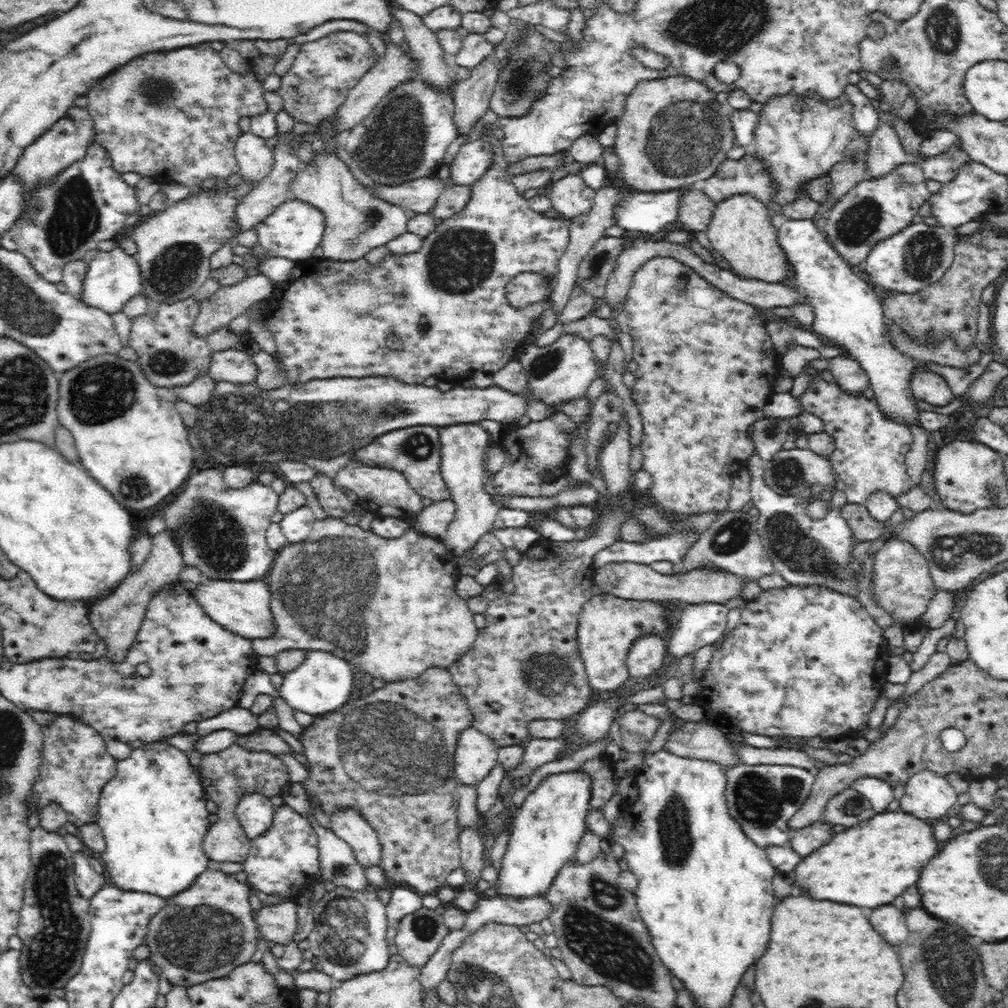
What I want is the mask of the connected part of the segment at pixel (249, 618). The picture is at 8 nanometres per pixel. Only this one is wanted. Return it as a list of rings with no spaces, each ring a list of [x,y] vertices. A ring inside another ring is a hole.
[[[208,579],[204,586],[192,591],[197,604],[205,614],[230,632],[249,639],[270,637],[275,632],[275,623],[271,611],[271,594],[268,585],[262,579],[251,581],[227,581]]]

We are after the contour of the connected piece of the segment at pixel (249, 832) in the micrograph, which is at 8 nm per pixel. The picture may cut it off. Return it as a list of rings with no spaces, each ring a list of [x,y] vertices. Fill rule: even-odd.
[[[247,793],[236,804],[236,816],[249,840],[264,835],[272,824],[275,806],[268,797],[258,793]]]

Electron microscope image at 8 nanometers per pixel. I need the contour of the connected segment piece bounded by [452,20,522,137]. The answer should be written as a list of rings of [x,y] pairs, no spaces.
[[[510,20],[506,32],[506,40],[504,40],[500,46],[495,48],[495,51],[491,56],[476,68],[473,68],[471,70],[471,76],[468,79],[457,81],[454,86],[454,90],[452,91],[452,103],[454,103],[454,114],[452,114],[452,120],[455,121],[458,137],[470,136],[475,124],[483,118],[486,112],[488,112],[490,94],[492,94],[494,82],[496,82],[496,78],[498,78],[498,73],[496,72],[498,72],[498,68],[504,64],[504,58],[508,56],[506,48],[521,36],[520,32],[522,32],[522,22]]]

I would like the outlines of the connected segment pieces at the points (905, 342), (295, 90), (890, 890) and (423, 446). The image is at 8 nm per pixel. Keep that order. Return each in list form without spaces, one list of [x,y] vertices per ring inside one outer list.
[[[888,321],[886,322],[889,329],[889,336],[893,339],[894,346],[916,360],[937,362],[942,366],[966,368],[968,364],[974,364],[974,362],[978,360],[978,356],[982,356],[983,354],[983,352],[978,350],[978,347],[976,346],[969,348],[966,352],[960,351],[952,339],[946,339],[939,345],[932,347],[918,345],[914,339],[906,337],[906,333],[902,333],[898,325],[890,325]]]
[[[335,31],[326,38],[300,45],[289,70],[280,77],[277,91],[283,100],[283,110],[295,122],[319,124],[334,115],[346,100],[348,91],[358,84],[378,59],[368,39],[354,31]]]
[[[902,809],[877,813],[858,826],[846,827],[832,837],[830,844],[824,844],[824,848],[818,848],[813,854],[804,857],[793,870],[793,886],[812,888],[812,896],[820,896],[820,900],[856,904],[860,908],[876,908],[882,904],[890,904],[908,886],[916,884],[920,868],[924,868],[936,852],[938,844],[932,836],[932,828],[924,824],[922,819]]]
[[[408,426],[384,432],[384,435],[376,436],[372,443],[358,448],[354,452],[352,460],[400,471],[420,496],[431,498],[433,501],[443,501],[450,496],[448,486],[444,483],[443,476],[440,476],[440,438],[435,426]]]

